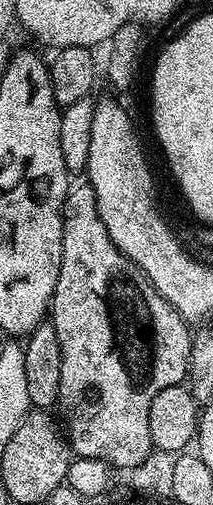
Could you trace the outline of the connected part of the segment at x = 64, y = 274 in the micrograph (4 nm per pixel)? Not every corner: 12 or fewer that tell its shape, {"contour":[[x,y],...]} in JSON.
{"contour":[[62,206],[52,322],[64,431],[115,469],[190,370],[187,320],[108,237]]}

